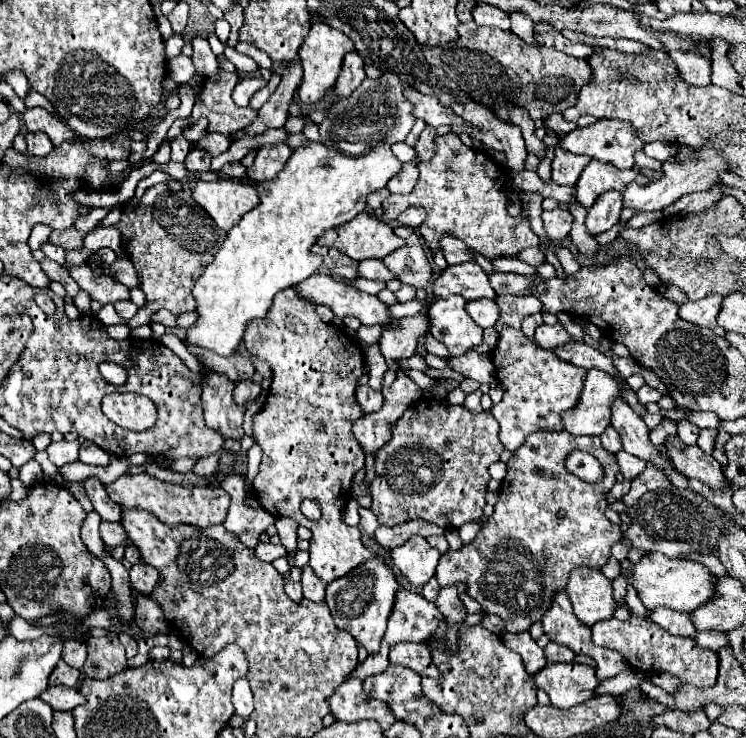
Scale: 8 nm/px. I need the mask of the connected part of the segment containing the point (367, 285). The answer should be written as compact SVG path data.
M357 278L357 282L351 282L351 286L355 286L355 288L359 288L359 290L363 290L363 292L367 292L367 294L371 294L371 296L377 296L377 294L385 288L385 284L383 284L383 282L365 280L365 278Z

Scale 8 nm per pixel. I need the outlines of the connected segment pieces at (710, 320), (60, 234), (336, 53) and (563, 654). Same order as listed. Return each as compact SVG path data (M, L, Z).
M711 294L703 300L697 300L697 302L685 302L681 304L679 308L679 316L691 324L697 324L697 326L705 326L705 328L711 328L717 336L725 336L725 330L717 324L717 314L721 310L721 302L723 298L719 294Z
M73 226L65 230L53 230L50 235L49 243L61 248L71 248L71 250L81 250L83 248L83 238L85 234L77 232Z
M317 24L311 26L303 46L299 48L299 58L303 62L303 80L299 84L299 100L303 104L315 104L319 102L337 82L339 70L341 70L341 62L343 62L343 54L347 54L349 50L353 50L353 42L339 30L331 28L329 24Z
M549 642L545 646L545 658L549 664L555 664L555 662L573 662L575 654L573 650L569 650L567 646L563 644L557 644L557 642Z

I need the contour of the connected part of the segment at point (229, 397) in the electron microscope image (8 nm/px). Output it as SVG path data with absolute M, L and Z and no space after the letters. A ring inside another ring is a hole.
M209 374L203 378L203 410L205 410L205 422L209 428L219 430L225 438L239 438L243 436L243 414L245 406L235 404L233 400L233 388L235 382L231 382L225 374Z

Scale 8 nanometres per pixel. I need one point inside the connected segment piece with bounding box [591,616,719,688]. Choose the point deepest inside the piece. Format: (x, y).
(648, 648)

